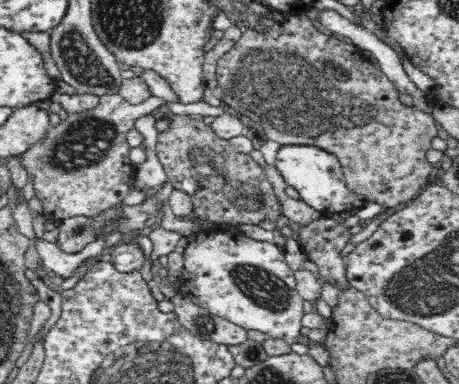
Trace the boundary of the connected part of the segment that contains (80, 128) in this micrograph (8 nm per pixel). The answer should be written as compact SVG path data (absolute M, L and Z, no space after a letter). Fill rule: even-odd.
M119 94L100 96L97 106L83 110L83 112L68 113L67 118L60 120L57 126L47 128L45 137L32 145L20 156L21 165L27 171L29 180L35 190L35 199L41 201L43 216L45 219L53 219L57 222L79 215L97 215L101 211L108 210L114 205L120 204L132 190L136 178L136 166L131 163L130 145L127 141L129 130L135 128L135 121L145 114L151 114L155 108L167 103L173 114L194 116L219 117L226 110L221 106L211 106L200 100L183 104L183 102L166 102L158 96L151 96L139 104L131 104Z

